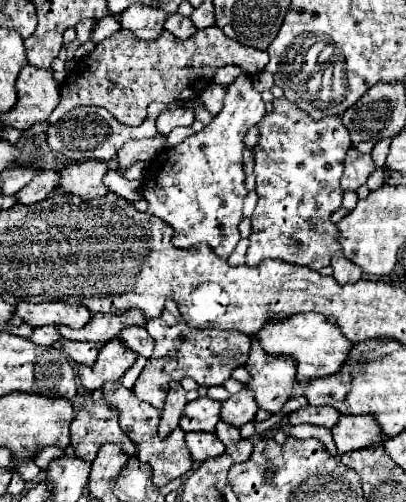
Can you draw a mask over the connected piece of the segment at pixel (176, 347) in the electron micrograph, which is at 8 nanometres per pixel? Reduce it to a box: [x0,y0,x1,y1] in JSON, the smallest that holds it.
[133,299,251,411]

